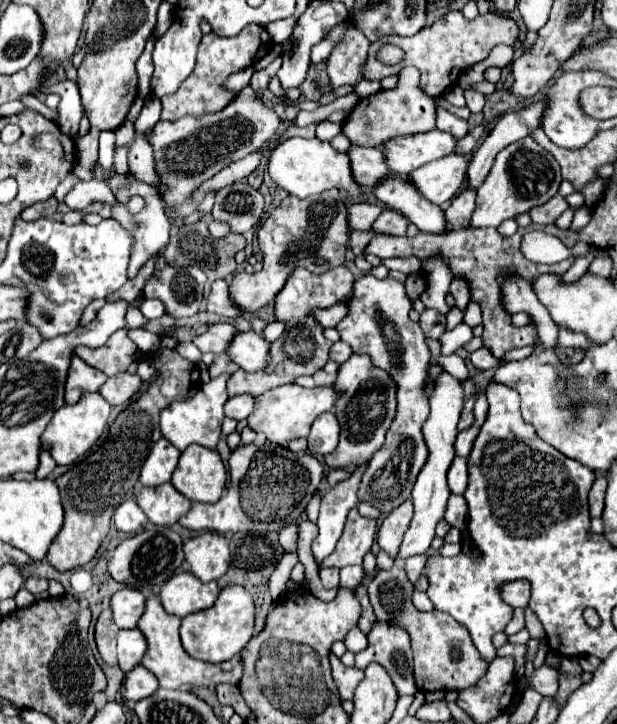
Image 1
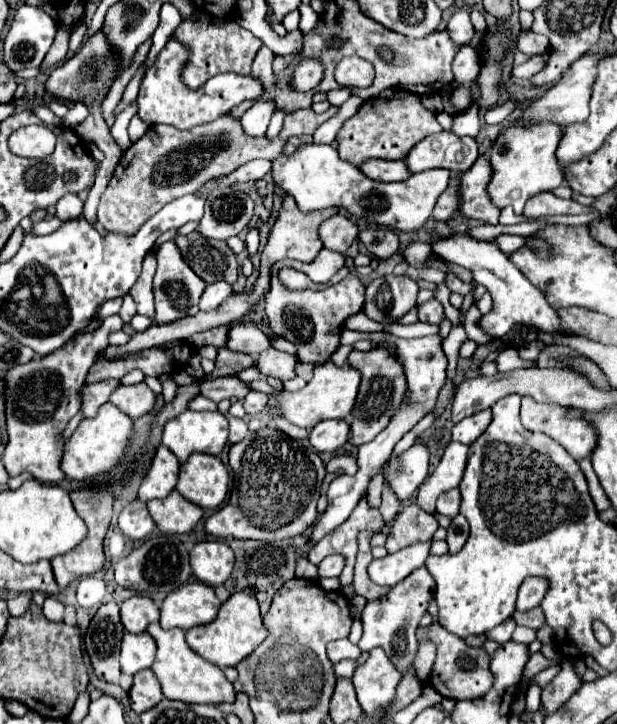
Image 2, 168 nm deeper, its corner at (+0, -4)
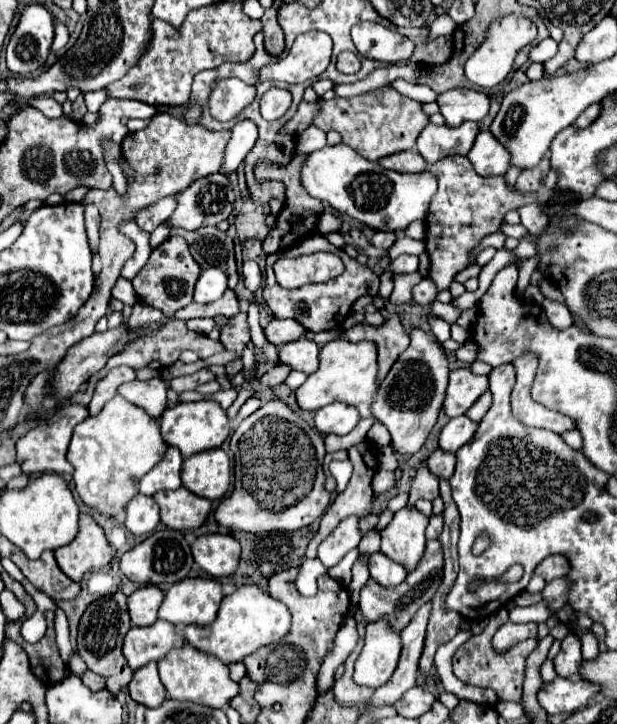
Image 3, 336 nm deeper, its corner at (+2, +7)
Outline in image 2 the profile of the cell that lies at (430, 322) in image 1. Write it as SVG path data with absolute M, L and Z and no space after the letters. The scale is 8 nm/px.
M429 299L421 305L417 305L419 309L419 321L425 321L425 323L435 323L439 325L443 321L443 305L437 301L437 299Z

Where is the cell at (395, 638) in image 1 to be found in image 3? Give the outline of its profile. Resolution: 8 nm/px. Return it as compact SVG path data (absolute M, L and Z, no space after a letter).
M431 540L427 542L423 560L419 562L419 568L415 568L413 572L407 574L407 578L397 584L395 588L383 588L379 584L375 584L375 580L369 580L363 588L361 588L361 600L359 600L359 608L363 614L363 622L375 622L375 620L387 620L387 624L391 624L393 632L401 632L411 618L415 616L415 612L433 598L433 594L437 592L437 586L441 584L443 578L443 552L441 552L441 544L439 540Z

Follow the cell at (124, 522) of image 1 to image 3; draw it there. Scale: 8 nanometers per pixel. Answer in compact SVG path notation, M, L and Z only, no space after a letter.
M137 494L127 504L127 518L125 528L135 536L147 536L159 524L159 506L151 496Z

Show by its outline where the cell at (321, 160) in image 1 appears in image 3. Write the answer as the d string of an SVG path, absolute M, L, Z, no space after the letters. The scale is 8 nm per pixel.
M347 144L325 146L311 152L301 168L301 184L311 198L329 202L337 212L347 214L375 230L399 232L411 222L423 220L429 210L429 200L437 190L437 180L431 170L417 174L399 174L381 168L377 162L361 158Z

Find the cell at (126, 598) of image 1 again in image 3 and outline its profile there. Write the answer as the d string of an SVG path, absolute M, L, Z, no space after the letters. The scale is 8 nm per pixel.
M141 586L127 598L131 622L135 626L151 626L157 620L157 610L163 602L163 592L157 586Z

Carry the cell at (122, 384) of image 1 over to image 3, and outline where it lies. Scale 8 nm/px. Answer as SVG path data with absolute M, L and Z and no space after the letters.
M151 378L151 380L145 380L145 382L133 380L133 382L127 382L127 384L119 386L119 394L125 400L129 400L131 404L143 408L151 418L159 418L163 414L163 410L167 408L167 394L165 392L167 392L167 384L161 378Z

